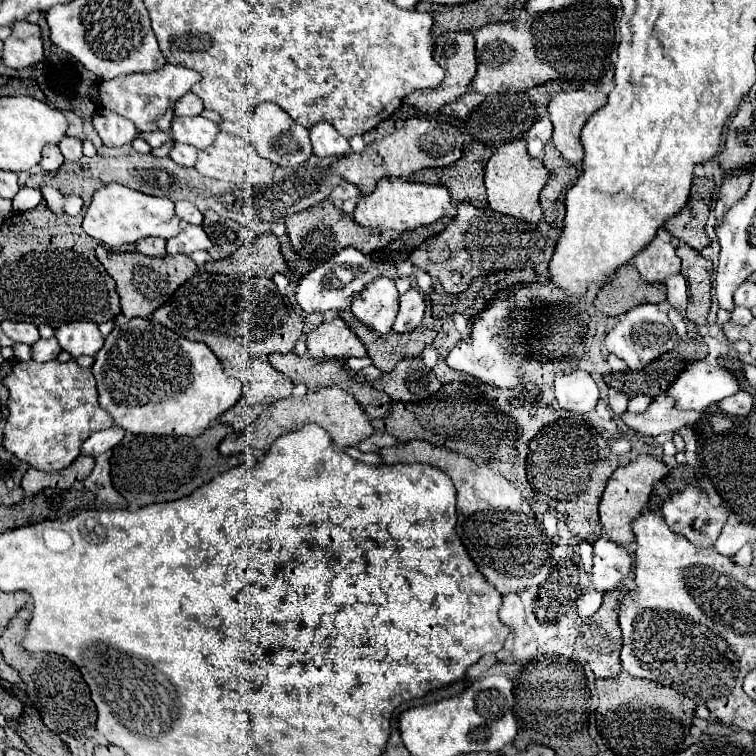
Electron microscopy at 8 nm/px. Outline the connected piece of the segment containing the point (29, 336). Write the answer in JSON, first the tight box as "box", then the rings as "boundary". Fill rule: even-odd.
{"box":[1,320,39,344],"boundary":[[[5,320],[1,322],[1,330],[15,342],[23,342],[23,344],[33,344],[39,340],[39,330],[35,324],[29,322],[11,322]]]}

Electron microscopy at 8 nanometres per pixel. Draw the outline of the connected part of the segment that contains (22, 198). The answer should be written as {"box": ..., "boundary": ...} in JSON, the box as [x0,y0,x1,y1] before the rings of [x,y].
{"box":[13,188,41,212],"boundary":[[[21,188],[17,192],[17,196],[13,198],[13,210],[17,212],[25,212],[25,210],[33,210],[37,204],[41,202],[41,192],[37,188]]]}

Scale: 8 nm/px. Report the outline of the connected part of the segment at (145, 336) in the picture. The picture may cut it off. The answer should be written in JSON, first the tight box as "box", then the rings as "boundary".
{"box":[93,318,243,436],"boundary":[[[125,318],[117,322],[105,346],[99,350],[93,364],[97,380],[99,404],[111,414],[115,424],[133,434],[173,434],[173,436],[201,436],[209,424],[227,412],[243,394],[243,384],[229,376],[217,356],[201,342],[187,340],[173,330],[145,318]]]}

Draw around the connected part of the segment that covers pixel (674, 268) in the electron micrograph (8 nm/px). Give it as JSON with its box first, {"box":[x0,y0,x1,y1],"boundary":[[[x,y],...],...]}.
{"box":[633,228,681,282],"boundary":[[[659,228],[657,236],[641,252],[637,252],[633,260],[641,278],[647,282],[661,282],[681,270],[681,262],[673,246],[673,236],[665,228]]]}

